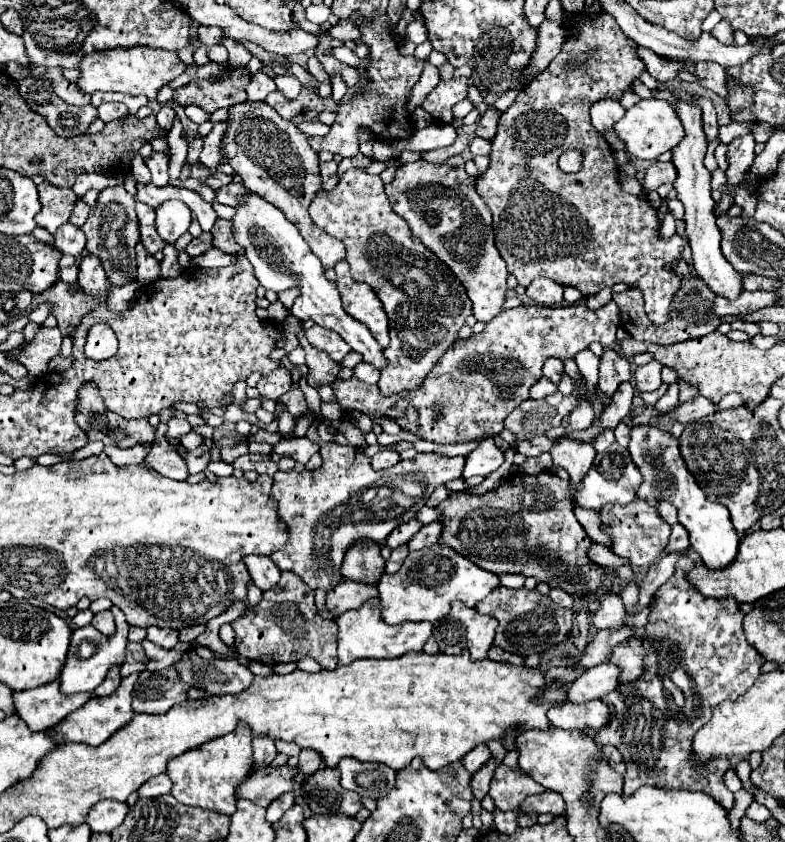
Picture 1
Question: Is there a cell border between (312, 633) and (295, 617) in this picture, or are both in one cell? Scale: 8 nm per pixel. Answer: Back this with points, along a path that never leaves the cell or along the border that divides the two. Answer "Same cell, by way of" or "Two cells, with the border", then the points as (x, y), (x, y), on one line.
Same cell, by way of (305, 627)

